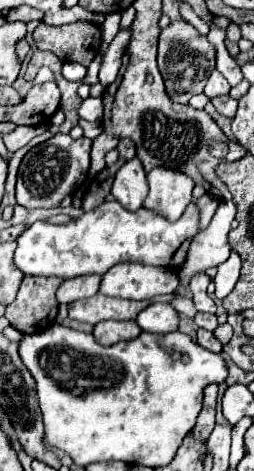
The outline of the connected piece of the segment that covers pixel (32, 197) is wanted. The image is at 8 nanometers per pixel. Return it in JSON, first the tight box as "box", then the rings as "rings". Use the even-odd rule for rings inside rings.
{"box":[17,134,91,208],"rings":[[[55,134],[53,138],[31,148],[21,160],[17,174],[17,204],[25,208],[57,208],[67,194],[81,188],[89,172],[91,140],[81,136],[73,140],[67,134]]]}

